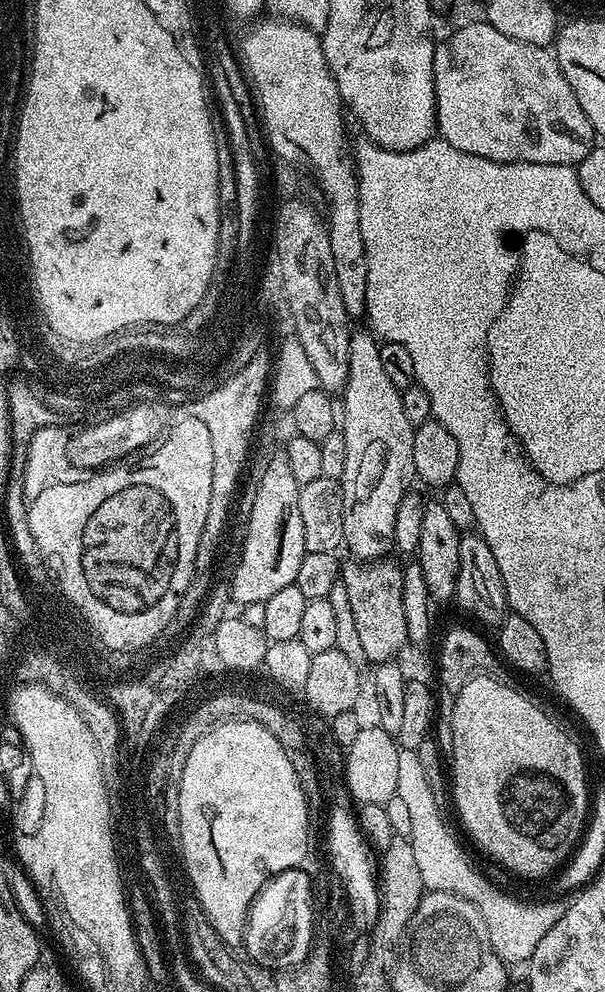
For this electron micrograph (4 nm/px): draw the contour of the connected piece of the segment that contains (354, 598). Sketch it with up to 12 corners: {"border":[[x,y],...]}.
{"border":[[401,565],[340,570],[362,654],[395,661],[408,644]]}

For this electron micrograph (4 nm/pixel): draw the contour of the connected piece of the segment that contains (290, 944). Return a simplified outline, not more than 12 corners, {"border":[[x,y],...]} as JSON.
{"border":[[291,868],[252,900],[243,951],[291,970],[313,945],[313,878]]}

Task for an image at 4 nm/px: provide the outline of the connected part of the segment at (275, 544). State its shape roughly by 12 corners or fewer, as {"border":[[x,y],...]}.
{"border":[[276,454],[230,582],[237,605],[296,583],[300,483]]}

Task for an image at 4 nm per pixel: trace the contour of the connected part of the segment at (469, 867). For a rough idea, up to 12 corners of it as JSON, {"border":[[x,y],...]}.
{"border":[[416,750],[398,786],[425,889],[466,898],[505,965],[523,965],[566,914],[499,892],[440,817]]}

